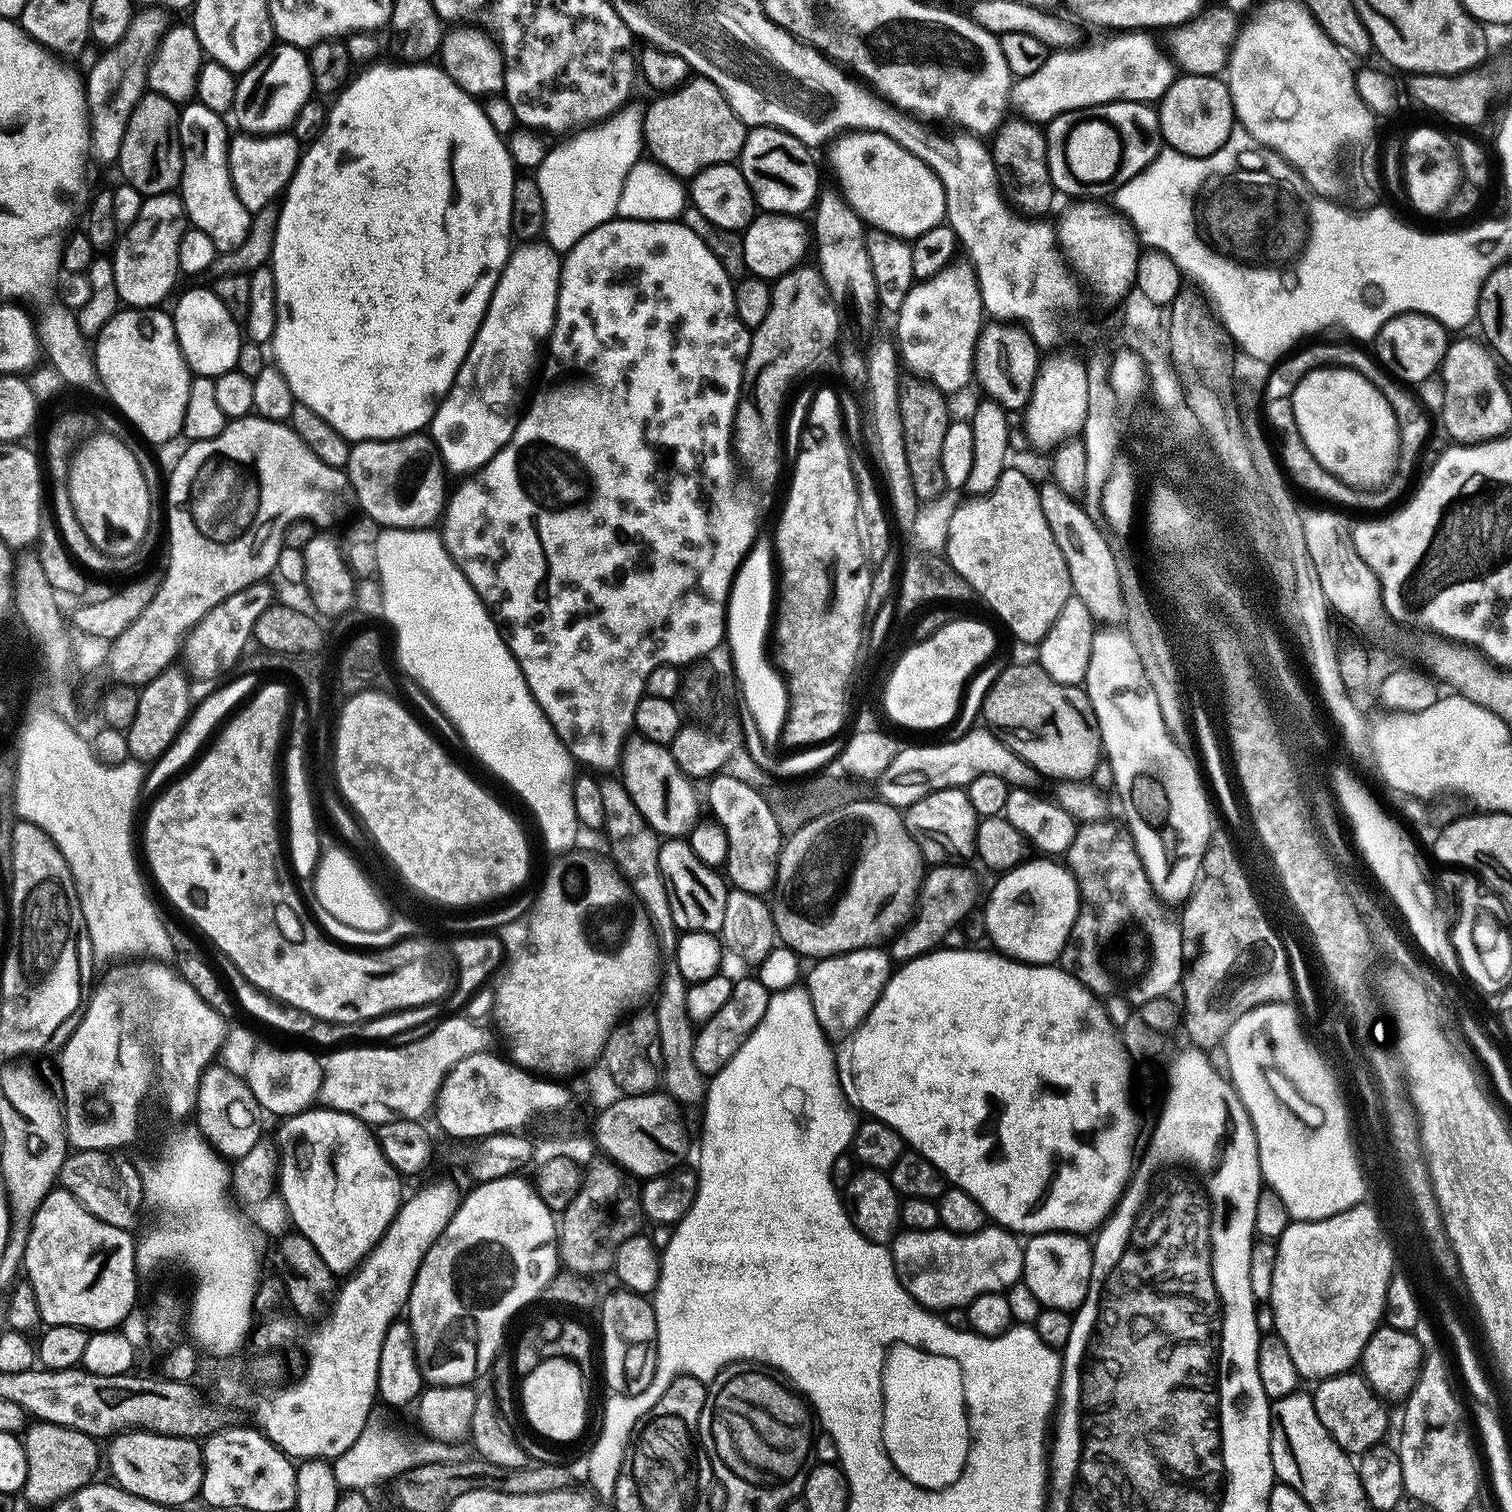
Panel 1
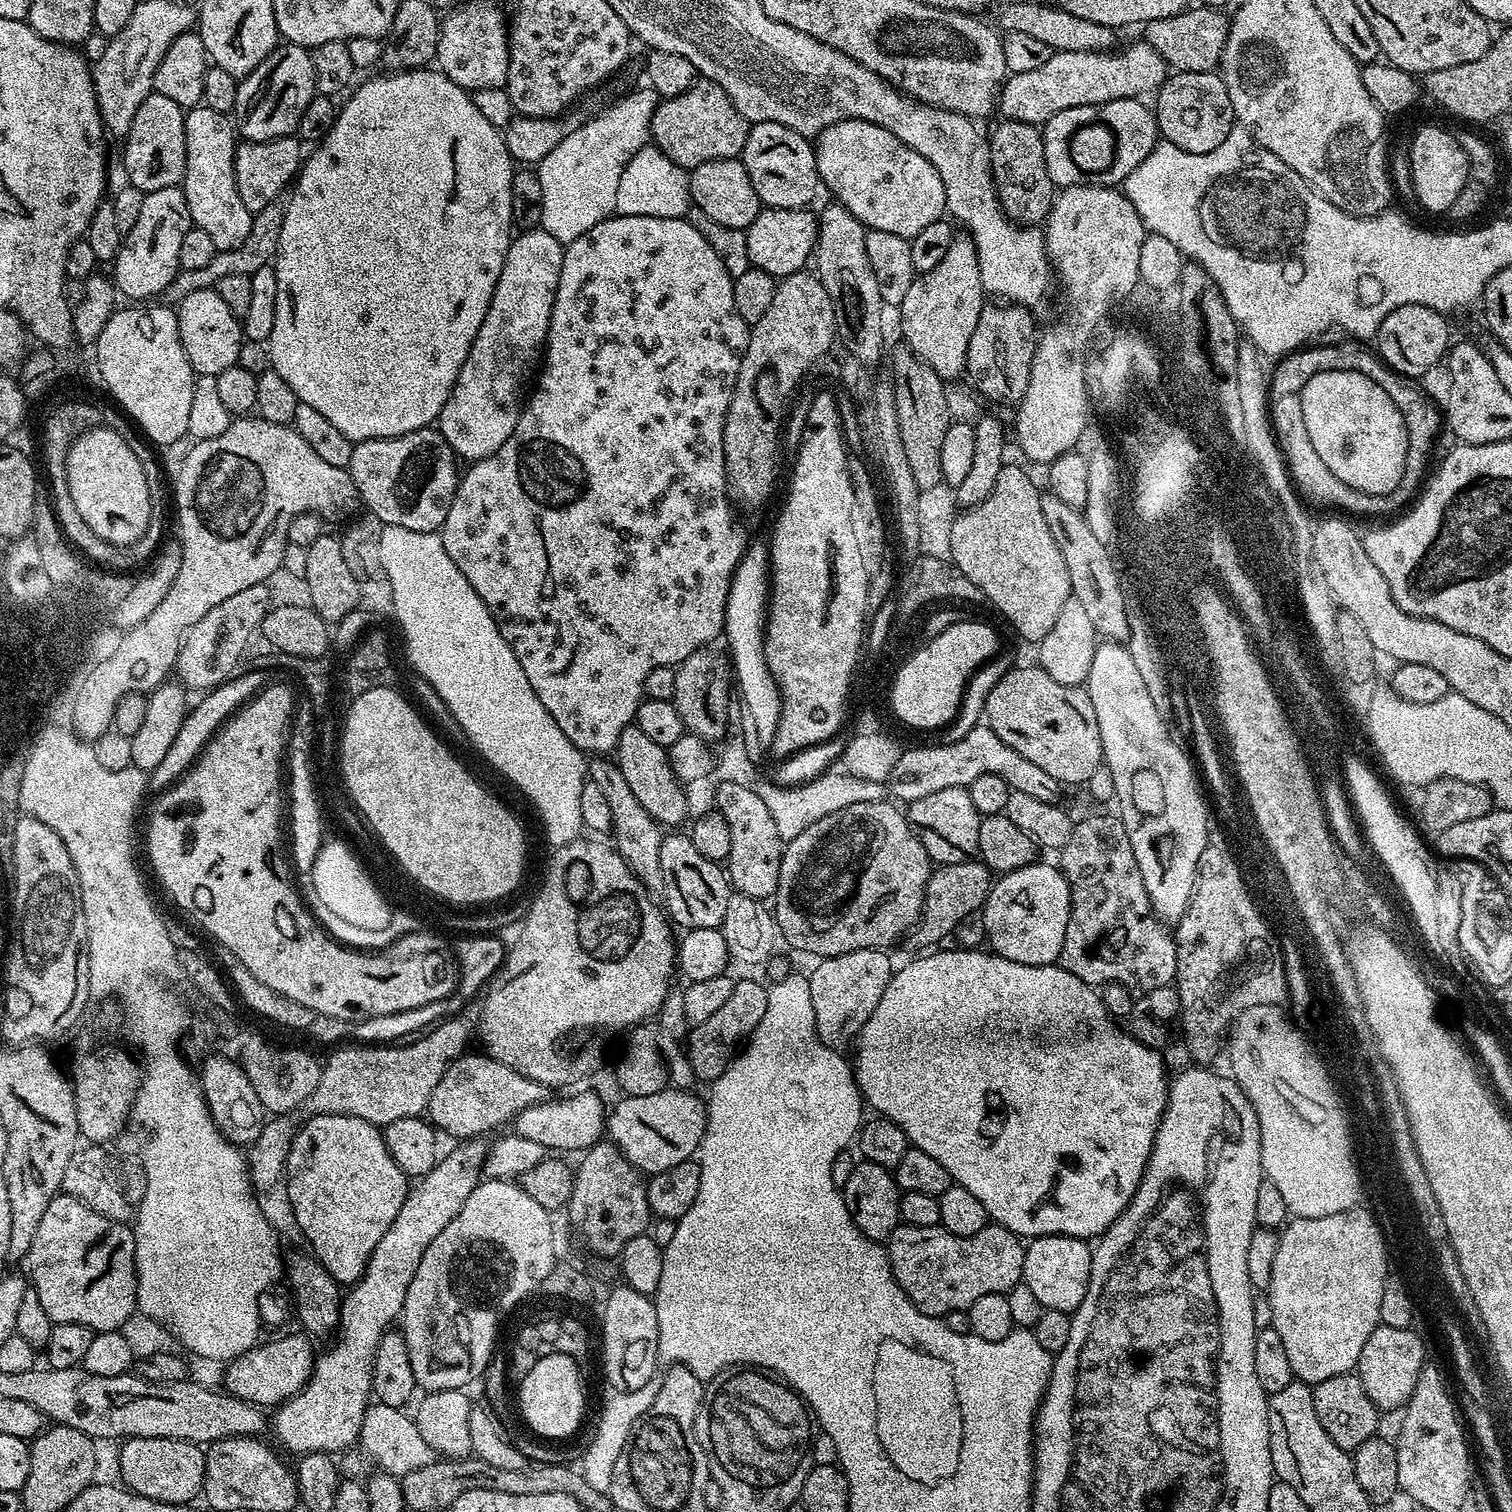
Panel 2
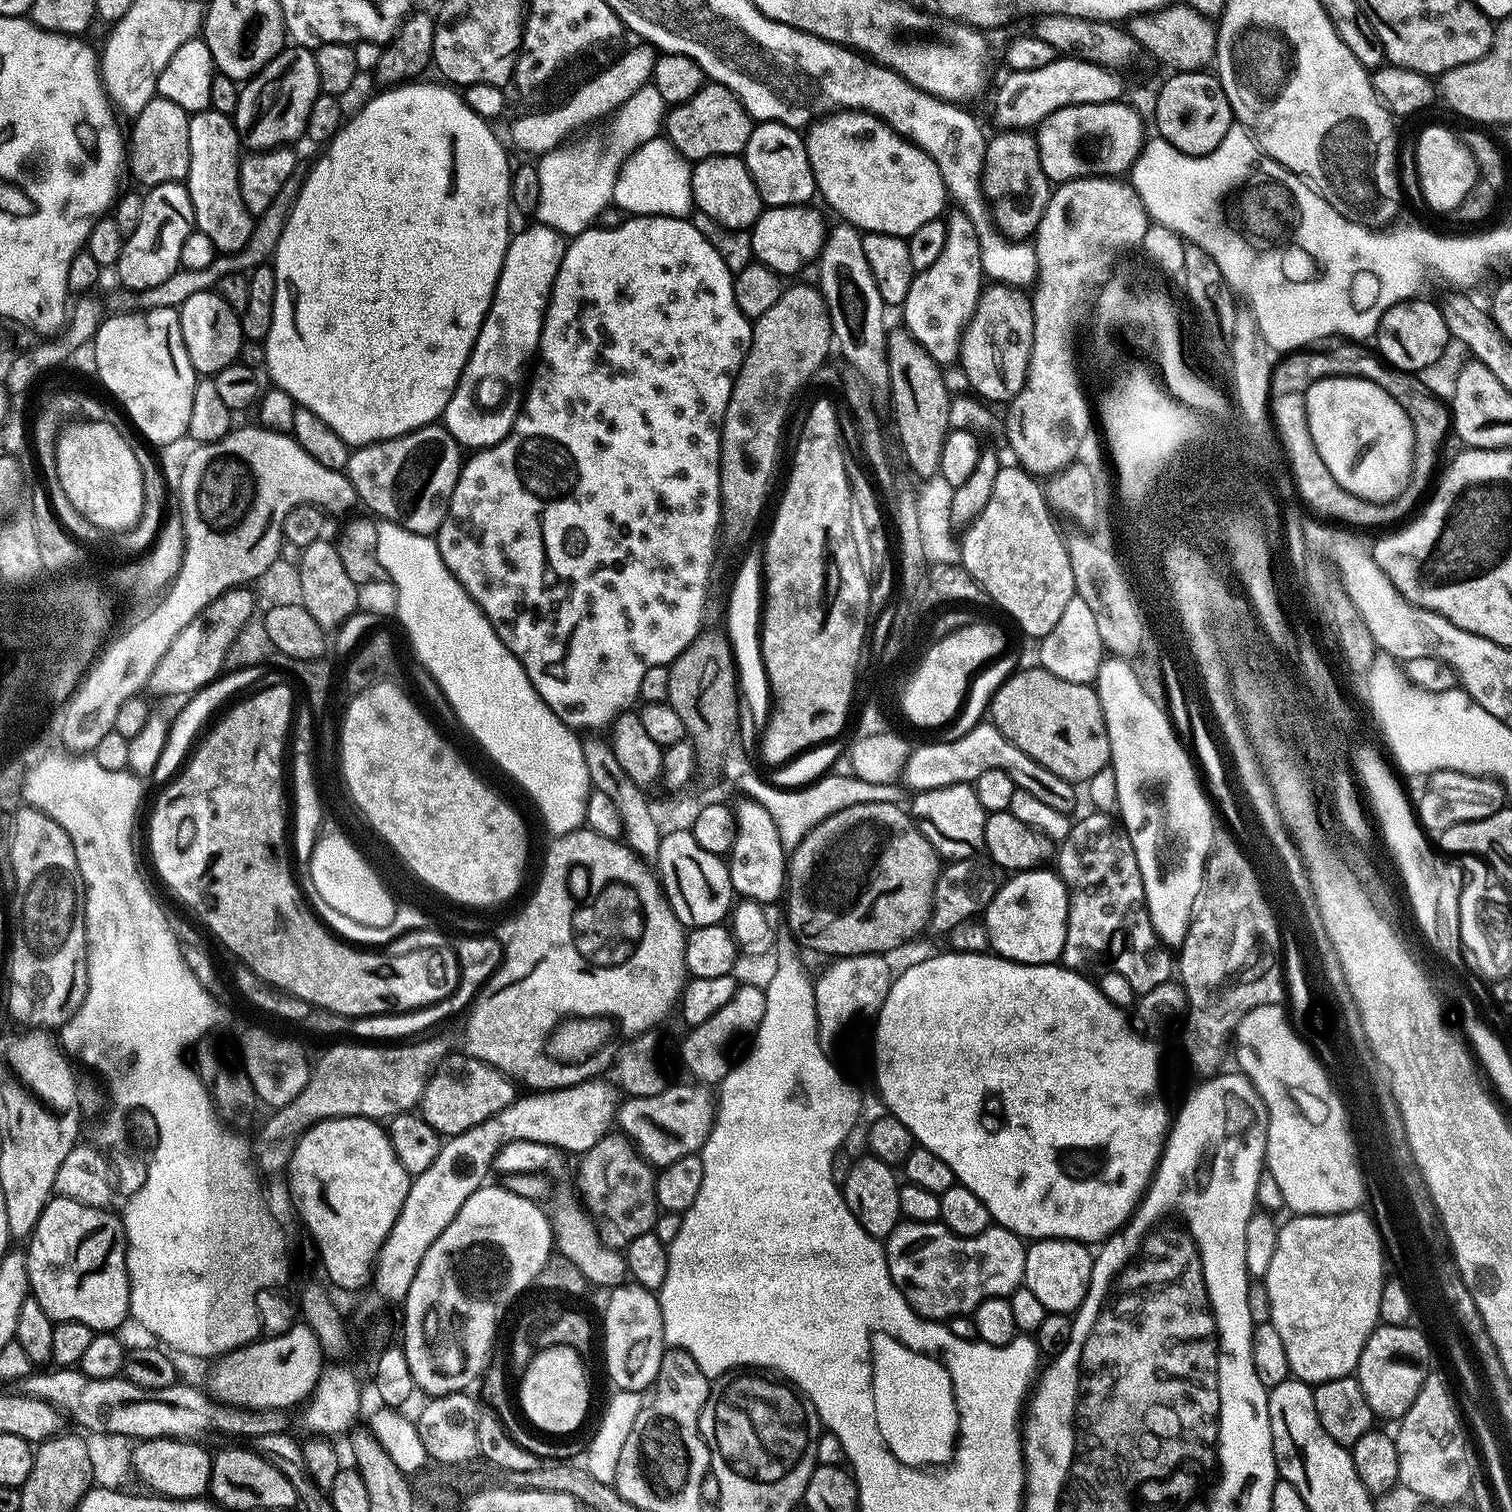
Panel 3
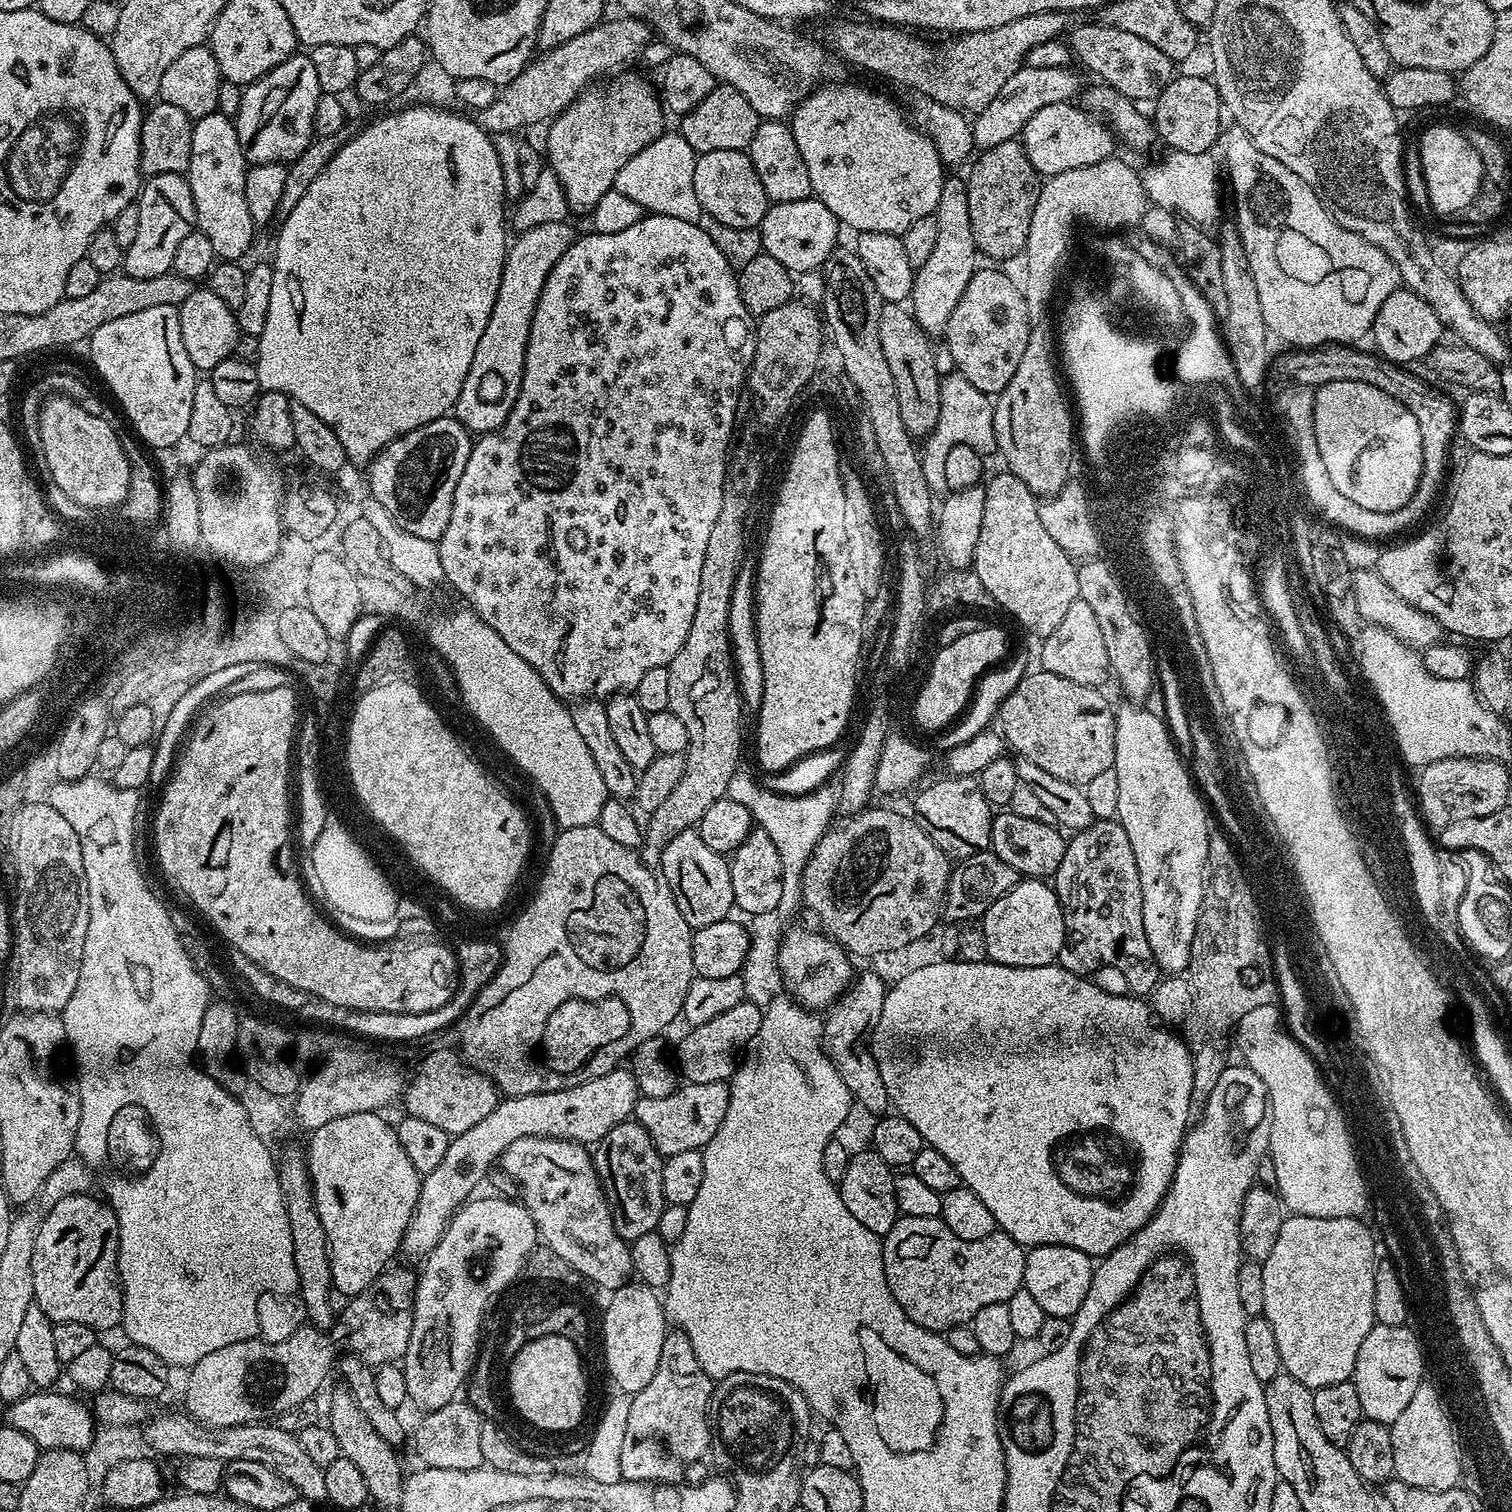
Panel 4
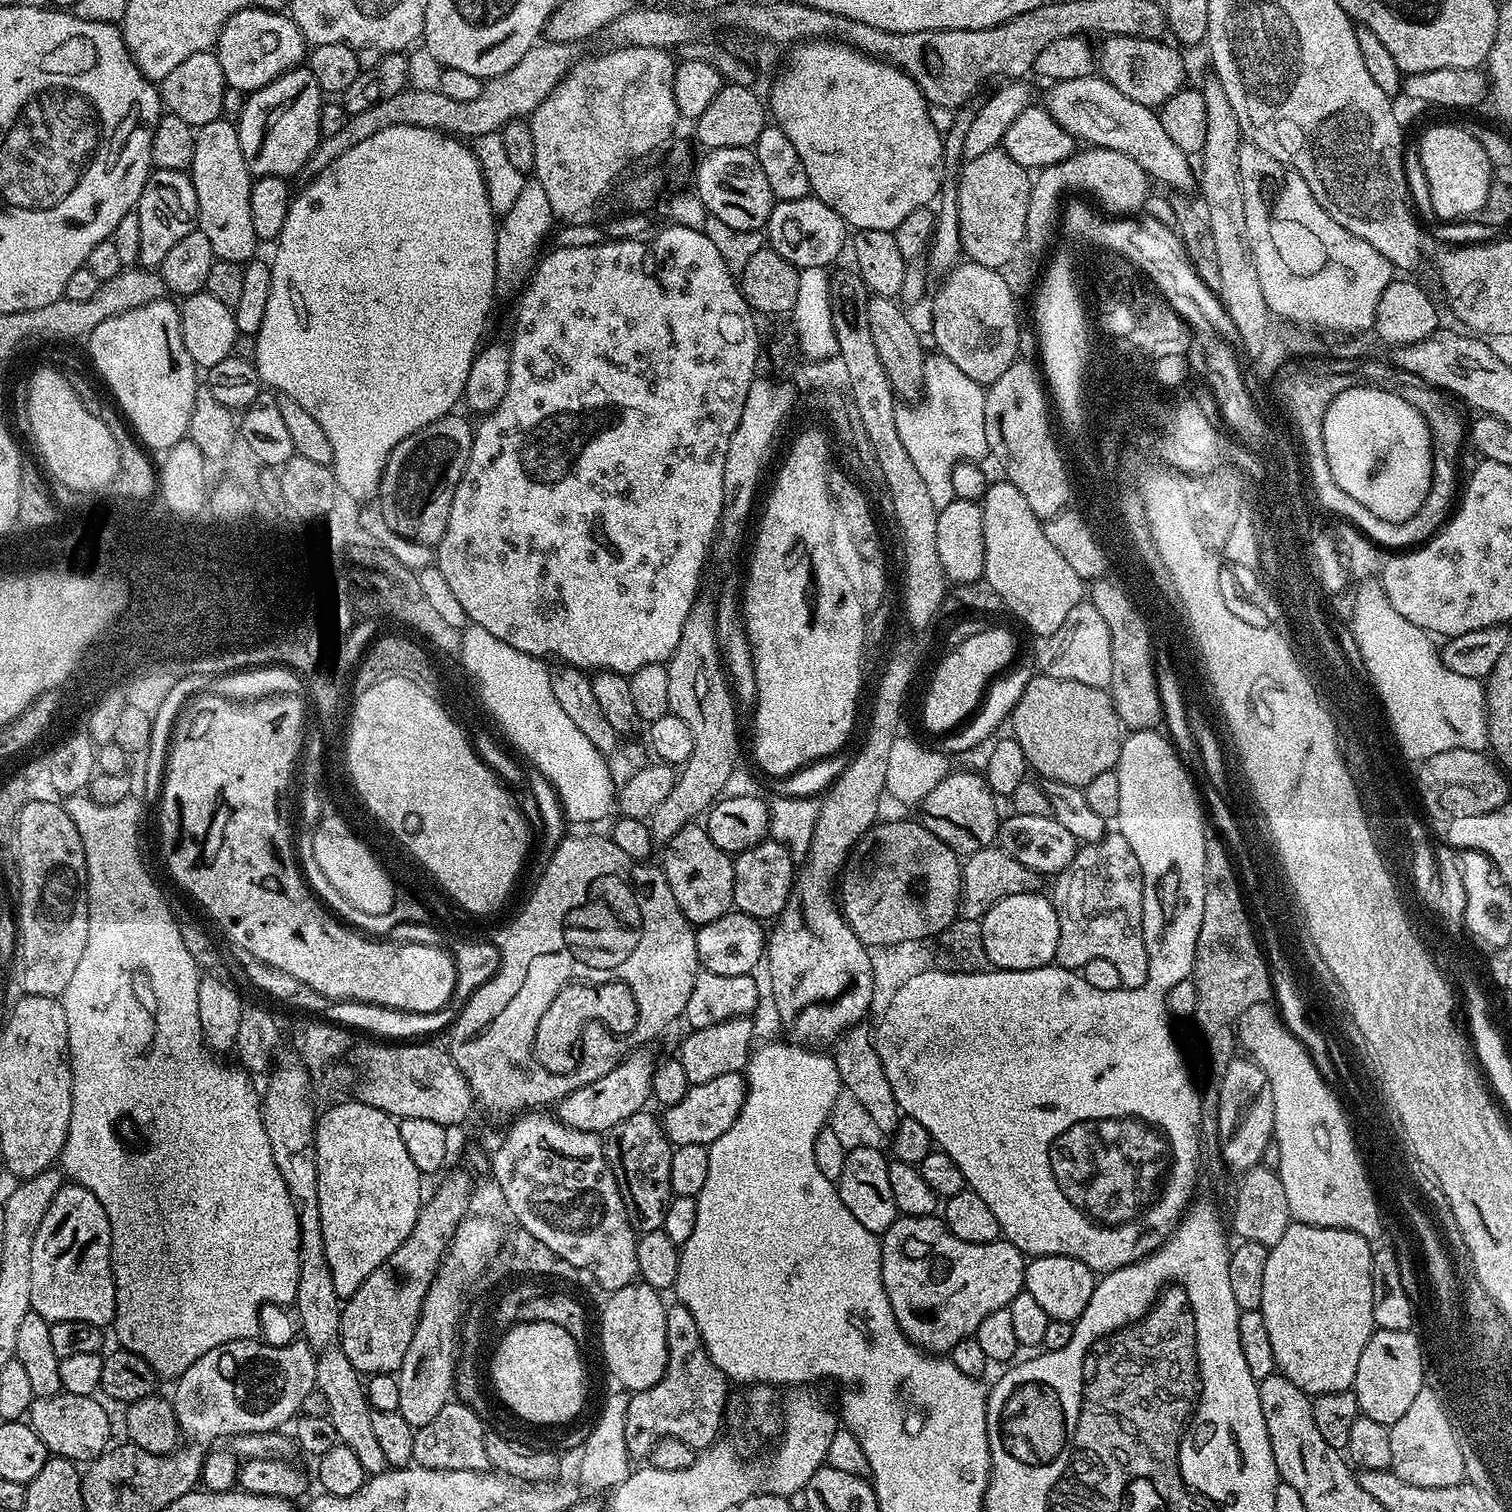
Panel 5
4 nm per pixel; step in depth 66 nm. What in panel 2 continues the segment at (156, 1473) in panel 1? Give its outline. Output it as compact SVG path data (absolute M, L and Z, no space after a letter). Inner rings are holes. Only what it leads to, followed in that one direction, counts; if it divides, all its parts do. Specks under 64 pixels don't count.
M145 1438L125 1439L120 1448L120 1476L125 1485L137 1496L149 1496L164 1504L188 1504L201 1495L204 1486L206 1452L189 1440ZM124 1444L124 1445L123 1445Z

